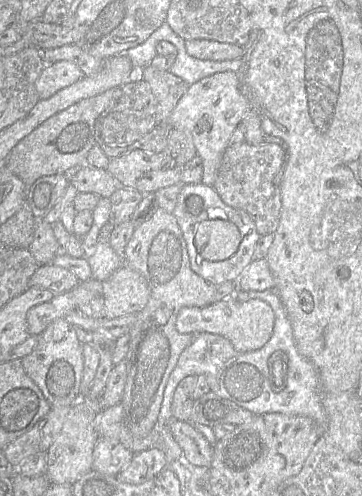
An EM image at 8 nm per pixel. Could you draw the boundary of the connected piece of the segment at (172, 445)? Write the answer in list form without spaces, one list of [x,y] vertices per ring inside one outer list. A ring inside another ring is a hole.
[[[237,289],[234,297],[240,302],[250,299],[261,299],[270,305],[274,312],[272,336],[258,350],[238,352],[234,349],[232,343],[221,335],[208,332],[195,334],[193,342],[181,353],[168,379],[158,421],[155,426],[155,430],[159,434],[159,442],[151,448],[159,448],[165,453],[167,465],[173,461],[183,459],[183,450],[175,441],[170,430],[172,420],[176,420],[173,418],[171,405],[178,384],[182,379],[191,375],[204,375],[210,391],[252,412],[255,416],[266,413],[305,416],[311,418],[316,423],[320,429],[320,436],[326,431],[327,414],[321,402],[321,387],[318,371],[309,359],[298,352],[290,320],[275,289],[264,291],[242,291]],[[275,352],[282,352],[281,354],[284,357],[286,379],[284,380],[282,378],[282,385],[277,385],[279,383],[275,382],[272,373],[272,362],[277,356],[277,354],[274,354]]]

